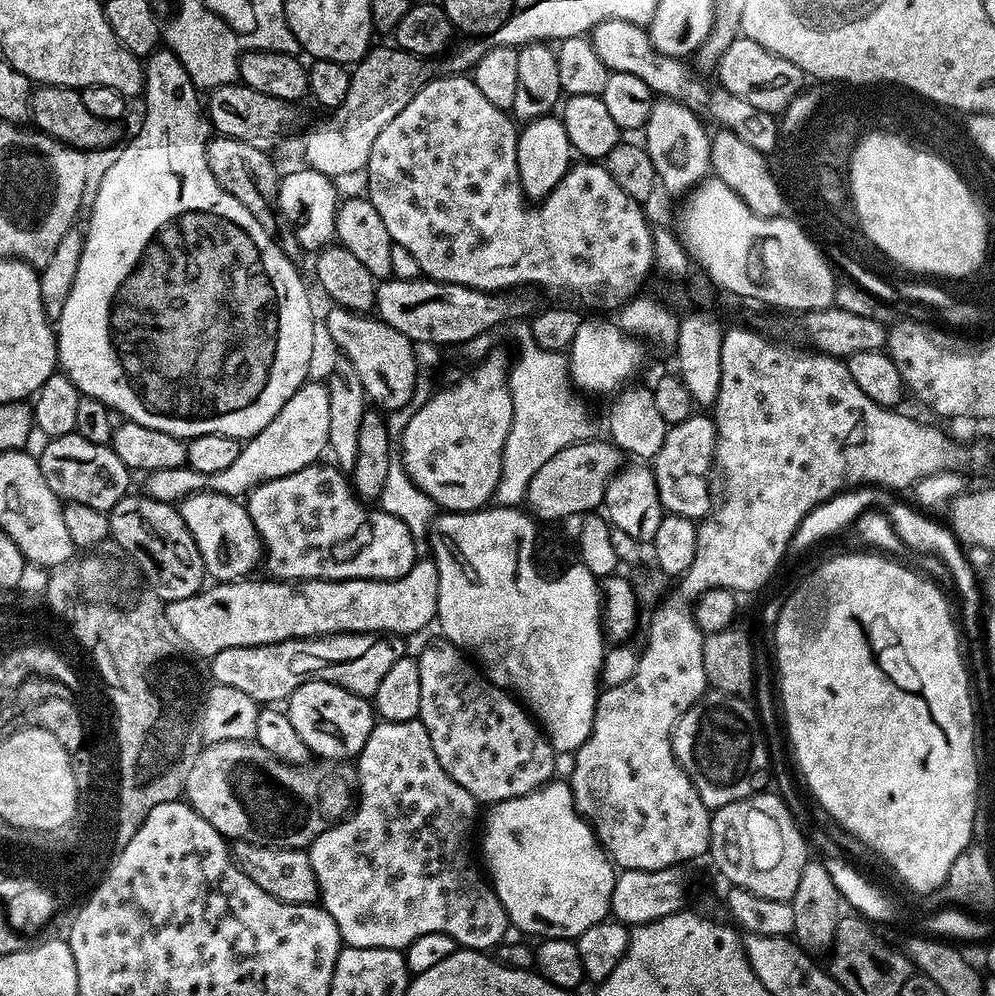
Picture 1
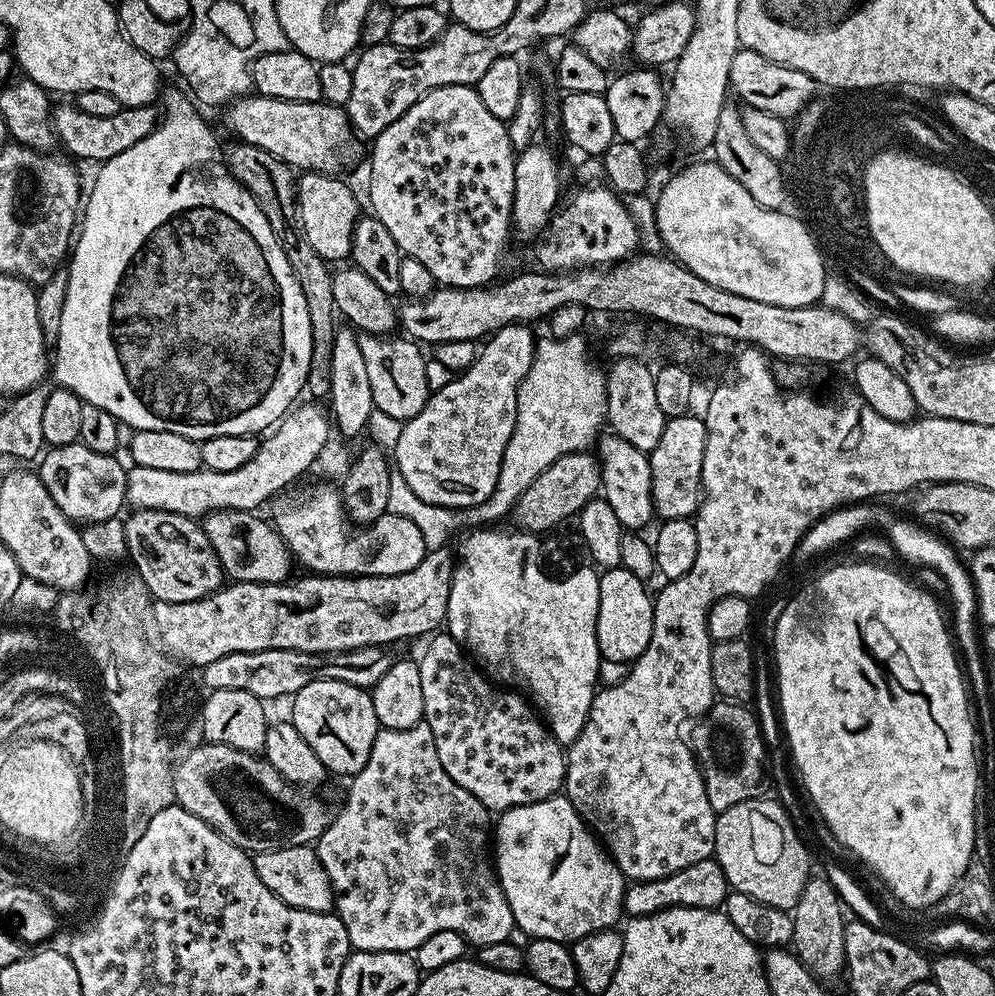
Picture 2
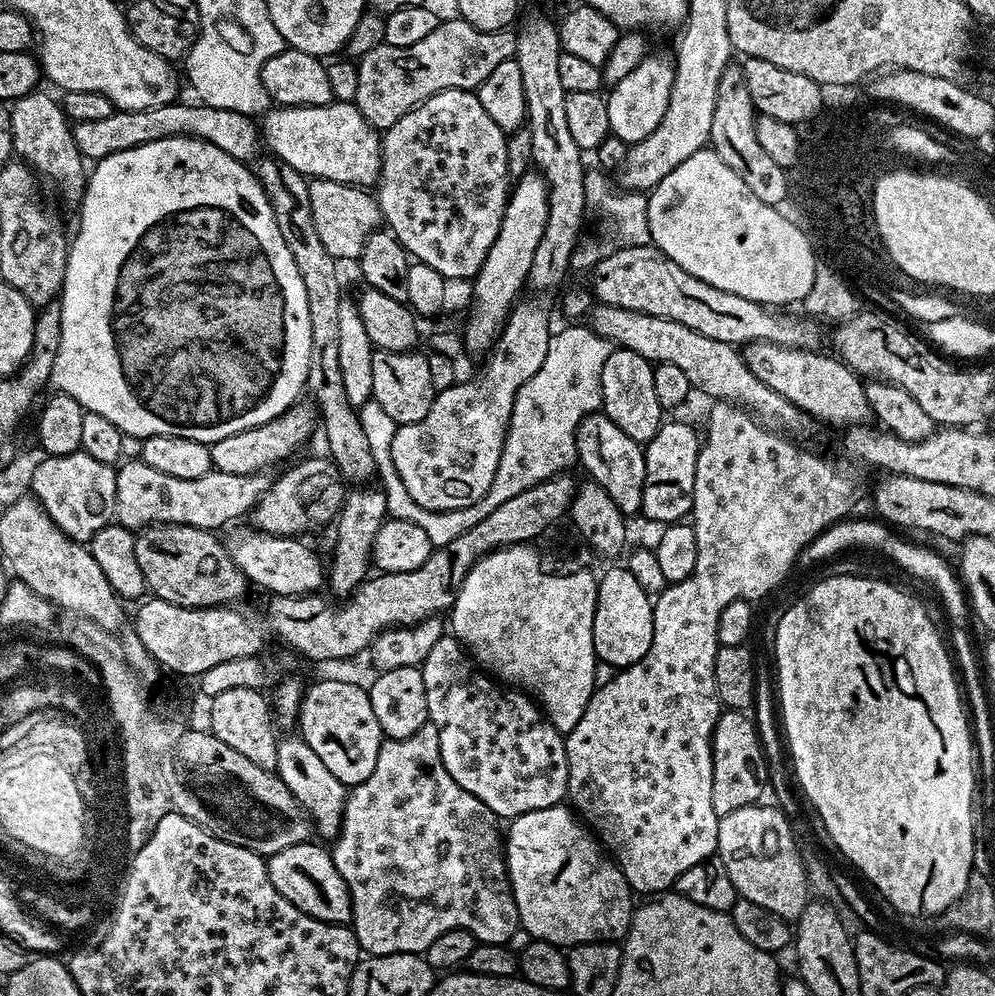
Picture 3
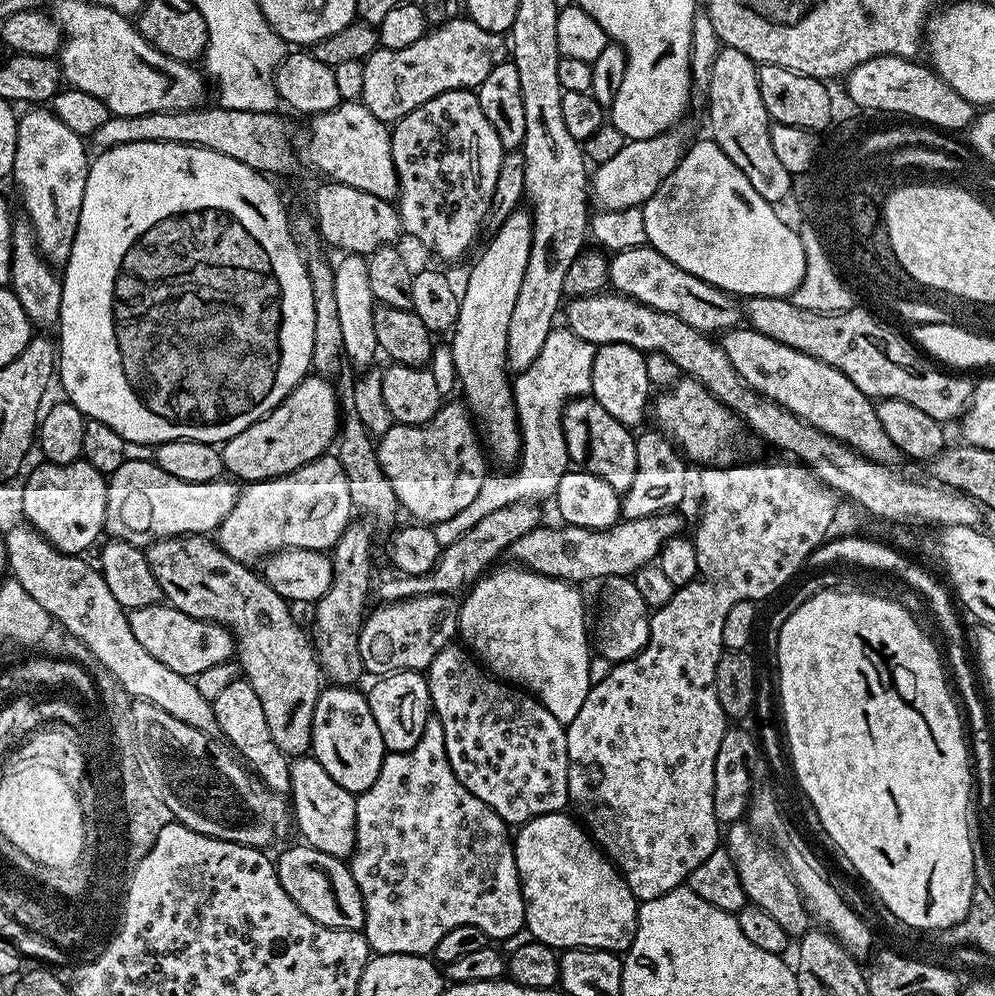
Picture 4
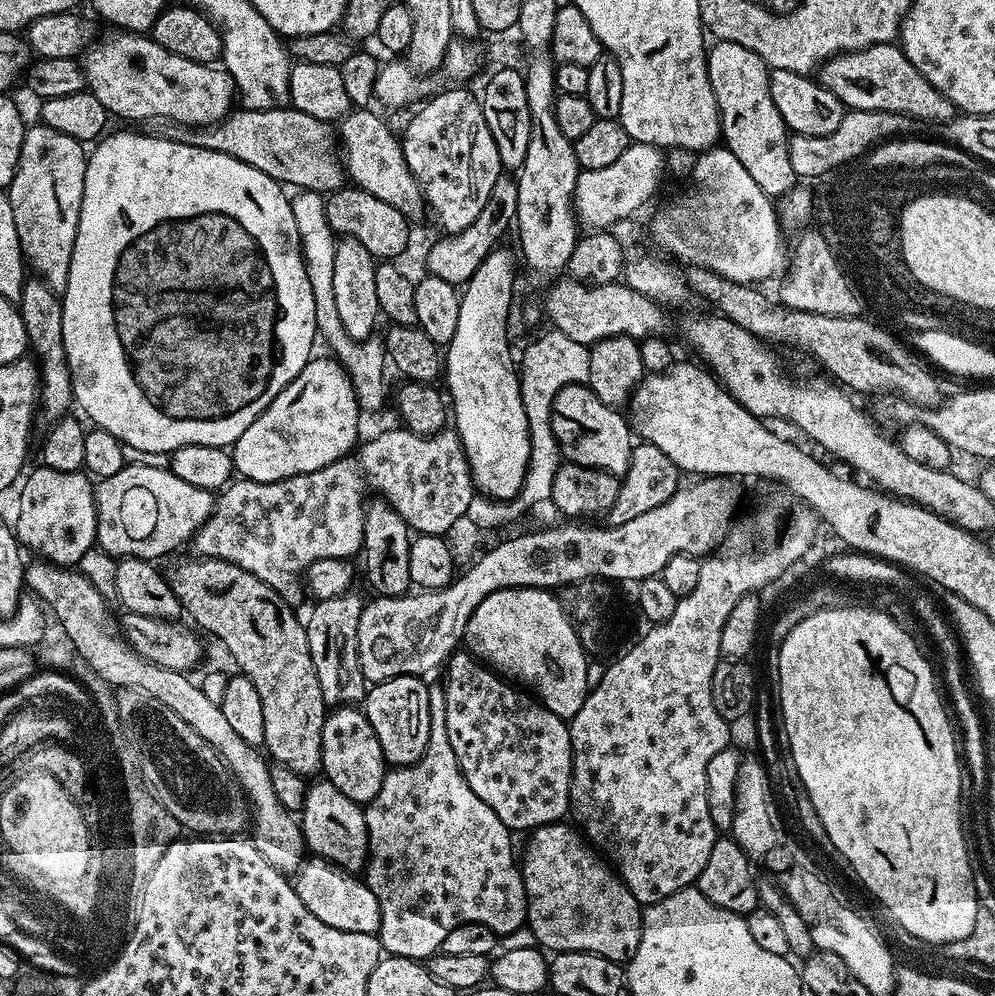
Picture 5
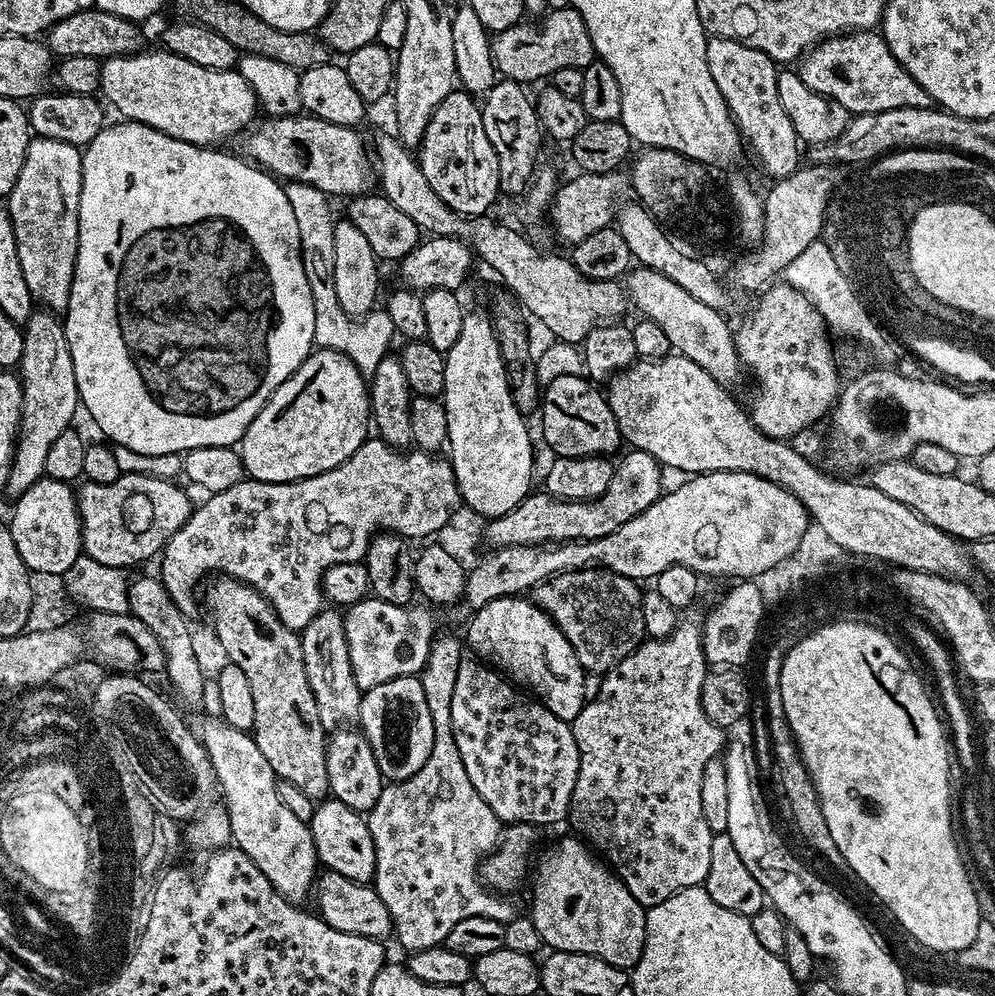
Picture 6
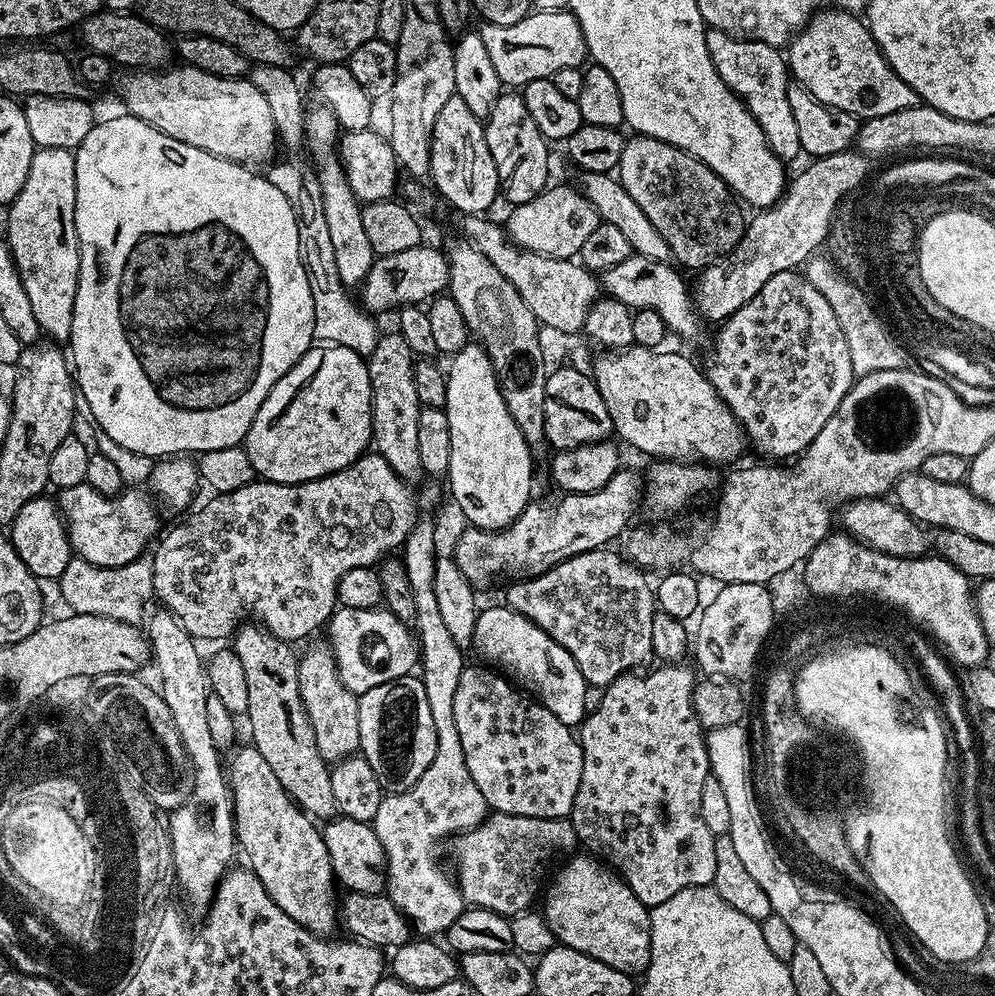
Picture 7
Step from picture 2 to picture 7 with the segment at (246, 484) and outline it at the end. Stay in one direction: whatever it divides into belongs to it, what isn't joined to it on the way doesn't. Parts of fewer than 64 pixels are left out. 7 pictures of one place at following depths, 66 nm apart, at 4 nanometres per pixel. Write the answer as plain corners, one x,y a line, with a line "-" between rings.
87,483
61,488
58,492
58,511
73,553
96,567
122,567
145,555
144,547
153,543
152,535
160,524
155,507
153,497
140,486
125,487
116,496
99,493

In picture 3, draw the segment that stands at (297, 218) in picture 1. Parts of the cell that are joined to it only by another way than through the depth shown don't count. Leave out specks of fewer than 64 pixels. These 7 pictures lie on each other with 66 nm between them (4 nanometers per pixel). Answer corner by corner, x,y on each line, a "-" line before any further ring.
312,180
308,185
310,190
310,214
314,218
314,230
318,232
318,238
322,246
334,257
337,262
344,260
359,261
362,250
366,246
366,238
381,227
380,202
371,191
355,184
343,184
342,182
330,182
329,180

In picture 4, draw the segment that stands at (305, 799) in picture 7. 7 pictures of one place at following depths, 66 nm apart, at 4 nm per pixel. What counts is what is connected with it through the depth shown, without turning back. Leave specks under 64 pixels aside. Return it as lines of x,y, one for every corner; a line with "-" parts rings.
207,535
171,536
165,540
156,540
148,545
146,551
150,570
154,570
154,578
158,578
158,586
162,586
167,603
182,610
182,614
190,614
190,618
213,620
231,632
236,642
234,656
239,671
243,679
254,686
254,694
258,694
262,702
266,726
270,726
270,738
274,738
274,746
278,746
278,750
282,750
289,758
305,755
312,746
312,719
316,699
322,691
322,669
310,643
309,633
307,636
292,621
289,601
278,595
259,571
230,558
216,545
215,539

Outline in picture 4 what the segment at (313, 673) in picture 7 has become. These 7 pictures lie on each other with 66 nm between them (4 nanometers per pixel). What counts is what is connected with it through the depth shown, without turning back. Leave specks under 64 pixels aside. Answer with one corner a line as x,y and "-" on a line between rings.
353,519
352,523
346,526
342,538
338,538
336,545
330,549
332,565
334,566
334,578
330,582
330,590
321,600
316,601
314,611
316,611
316,636
314,632
314,651
316,659
320,661
320,667
323,675
328,676
329,681
335,682
340,686
352,686
357,682
356,679
362,676
362,665
360,662
360,651
358,650
358,629
364,623
366,607
364,603
368,600
368,591
373,591
374,580
372,584
372,535
374,529
371,523
363,519

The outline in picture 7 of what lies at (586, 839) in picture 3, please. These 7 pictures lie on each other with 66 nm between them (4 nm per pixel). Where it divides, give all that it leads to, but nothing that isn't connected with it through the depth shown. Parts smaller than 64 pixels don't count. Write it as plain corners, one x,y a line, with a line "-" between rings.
573,855
565,863
569,864
551,877
543,897
545,922
563,947
598,958
614,970
644,973
650,962
650,909
609,865
591,855
580,855

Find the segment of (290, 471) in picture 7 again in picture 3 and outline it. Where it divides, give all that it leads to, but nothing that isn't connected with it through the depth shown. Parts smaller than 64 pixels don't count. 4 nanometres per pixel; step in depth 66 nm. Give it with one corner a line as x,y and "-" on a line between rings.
297,402
291,408
286,409
283,414
276,420
271,420
265,424
260,424
257,428
248,428
244,432
238,434
230,434
230,438
222,438
218,442
210,445
212,450
212,466
215,471
222,474
242,474
243,476
255,476
263,473
264,468
268,468
271,464
276,464
279,460
284,460
287,456
292,456
296,452
296,448
300,448
312,436
312,427
317,427
318,416
311,407
310,409
304,405
304,402

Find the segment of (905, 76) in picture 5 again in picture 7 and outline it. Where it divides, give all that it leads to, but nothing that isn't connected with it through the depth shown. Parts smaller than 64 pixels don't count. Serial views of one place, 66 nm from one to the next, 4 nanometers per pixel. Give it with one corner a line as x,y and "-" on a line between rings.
825,8
811,16
787,45
786,63
791,79
802,85
814,98
818,98
818,102
849,112
857,118
878,118
878,114
894,114
894,110
906,110
922,103
920,95
906,86
898,74
894,74
882,50
874,42
867,23
859,15
845,12
843,8

